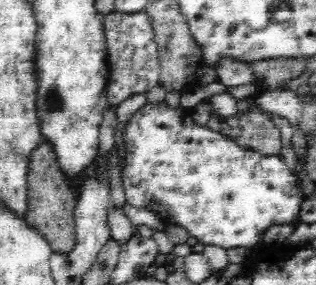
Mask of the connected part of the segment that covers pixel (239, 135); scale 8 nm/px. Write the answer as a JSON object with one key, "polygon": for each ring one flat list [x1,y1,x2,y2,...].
{"polygon":[[252,106,250,114,234,114,221,122,221,133,233,139,243,149,262,155,279,155,281,135,270,119,270,112]]}

